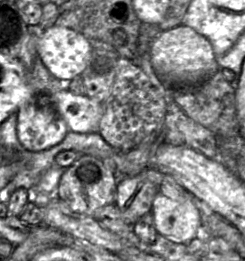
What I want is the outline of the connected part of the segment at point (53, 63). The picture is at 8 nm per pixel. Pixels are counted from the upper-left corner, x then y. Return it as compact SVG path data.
M61 25L41 29L37 49L49 72L64 83L82 75L93 52L88 38Z

